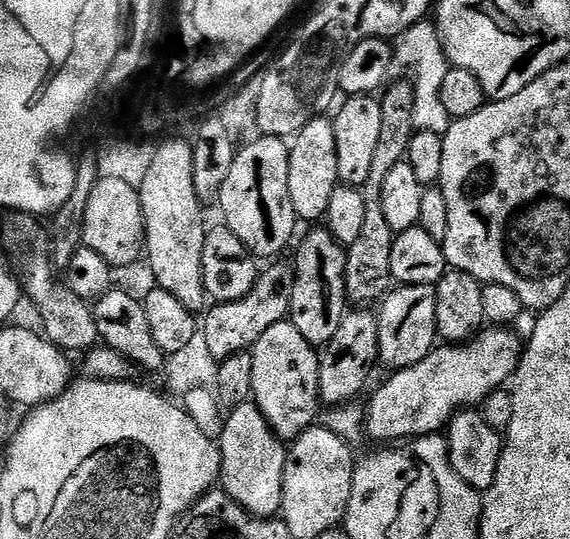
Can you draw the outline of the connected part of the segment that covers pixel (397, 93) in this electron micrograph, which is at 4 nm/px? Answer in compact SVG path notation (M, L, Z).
M394 81L380 95L383 112L383 129L379 131L379 148L375 148L375 160L371 163L371 176L367 176L363 193L367 204L367 220L363 220L363 228L359 231L359 240L348 247L349 256L345 273L345 292L348 301L353 304L373 304L384 299L391 286L391 244L395 237L391 224L387 224L387 216L383 216L383 184L391 168L395 164L406 161L409 145L415 133L413 117L417 92L412 81Z

